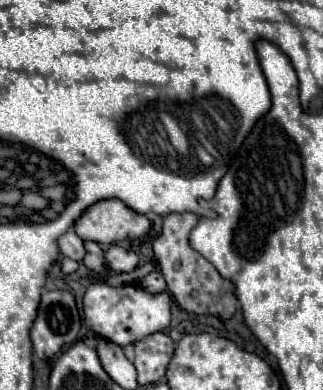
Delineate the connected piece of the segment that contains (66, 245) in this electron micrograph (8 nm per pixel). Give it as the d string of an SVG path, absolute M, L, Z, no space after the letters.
M69 229L67 233L63 233L63 235L57 239L57 245L59 245L59 253L65 255L65 257L69 257L69 259L81 261L83 255L85 255L83 239L79 239L77 233L73 233L73 229Z

